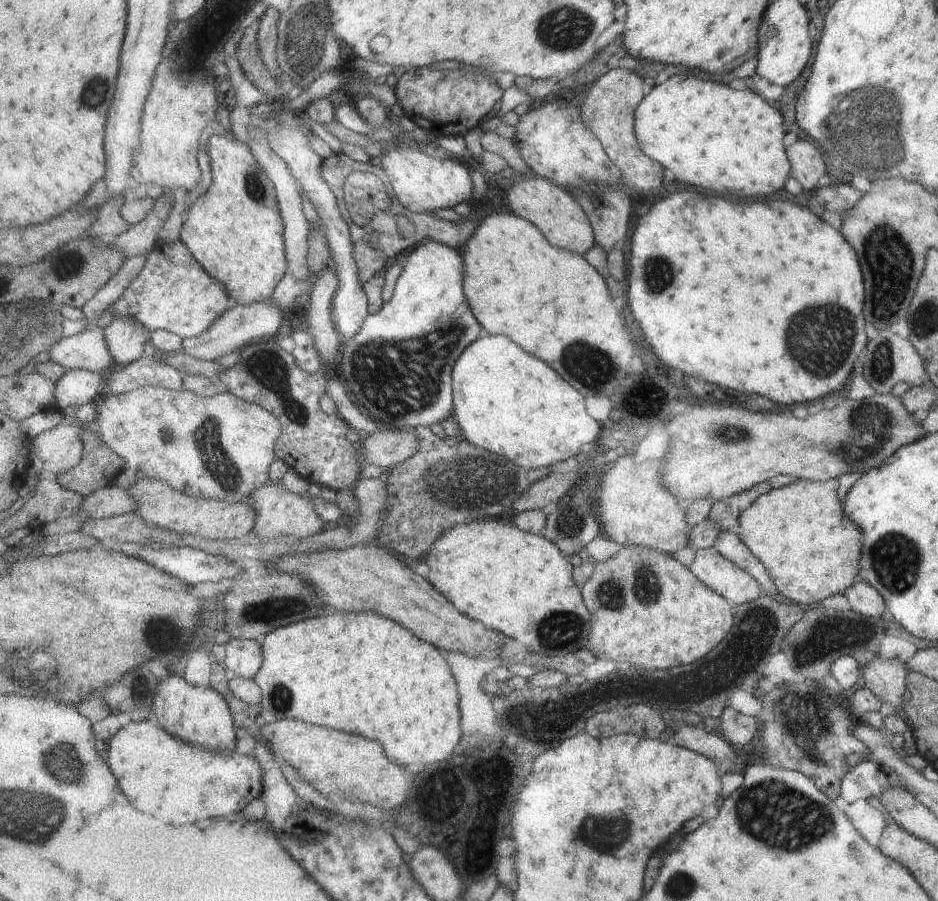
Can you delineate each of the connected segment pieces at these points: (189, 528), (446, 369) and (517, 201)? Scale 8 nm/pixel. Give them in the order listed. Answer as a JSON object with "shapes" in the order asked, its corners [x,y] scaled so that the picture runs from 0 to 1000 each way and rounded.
{"shapes":[[[[156,529],[140,538],[135,544],[141,547],[147,557],[146,568],[160,583],[188,592],[212,594],[217,598],[229,598],[230,600],[256,598],[270,590],[275,577],[274,565],[271,564],[270,557],[265,557],[265,555],[245,558],[231,554],[207,552],[198,546],[186,543],[183,538],[172,532]]],[[[455,267],[432,285],[431,299],[417,333],[410,335],[403,347],[389,354],[381,373],[368,378],[365,415],[381,448],[393,457],[393,464],[410,471],[412,476],[443,479],[446,475],[459,476],[483,464],[485,402],[502,380],[513,375],[515,364],[504,351],[494,322],[497,295],[490,277],[468,267]]],[[[575,195],[559,198],[541,214],[542,229],[554,241],[565,244],[579,257],[587,273],[617,282],[625,282],[635,272],[631,246],[620,228],[608,213],[594,203]]]]}

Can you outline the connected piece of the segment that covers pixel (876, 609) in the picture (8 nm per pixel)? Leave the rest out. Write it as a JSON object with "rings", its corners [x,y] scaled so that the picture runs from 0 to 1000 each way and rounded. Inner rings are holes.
{"rings":[[[915,644],[898,659],[904,668],[905,676],[925,685],[939,685],[945,673],[937,658],[922,645]]]}

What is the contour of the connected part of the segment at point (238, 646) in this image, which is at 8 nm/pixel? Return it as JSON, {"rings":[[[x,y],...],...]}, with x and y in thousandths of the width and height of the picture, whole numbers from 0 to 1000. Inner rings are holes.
{"rings":[[[246,708],[239,719],[239,739],[253,751],[272,754],[279,744],[281,724],[270,709]]]}

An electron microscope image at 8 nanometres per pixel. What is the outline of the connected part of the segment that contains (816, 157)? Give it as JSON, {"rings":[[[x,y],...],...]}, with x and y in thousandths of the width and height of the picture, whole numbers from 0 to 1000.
{"rings":[[[848,158],[843,162],[837,164],[839,169],[839,178],[843,182],[841,195],[848,198],[856,211],[865,211],[871,209],[871,200],[880,193],[880,184],[875,180],[875,171],[871,166],[871,162],[867,162],[865,158]]]}

